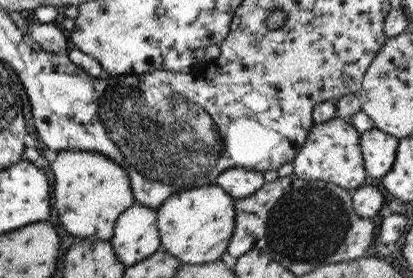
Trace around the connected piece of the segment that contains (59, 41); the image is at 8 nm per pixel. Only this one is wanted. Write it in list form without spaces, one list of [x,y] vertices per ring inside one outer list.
[[[28,17],[28,33],[24,40],[27,42],[39,43],[43,52],[67,53],[69,50],[66,45],[69,43],[67,34],[62,28],[53,23],[40,23]]]

